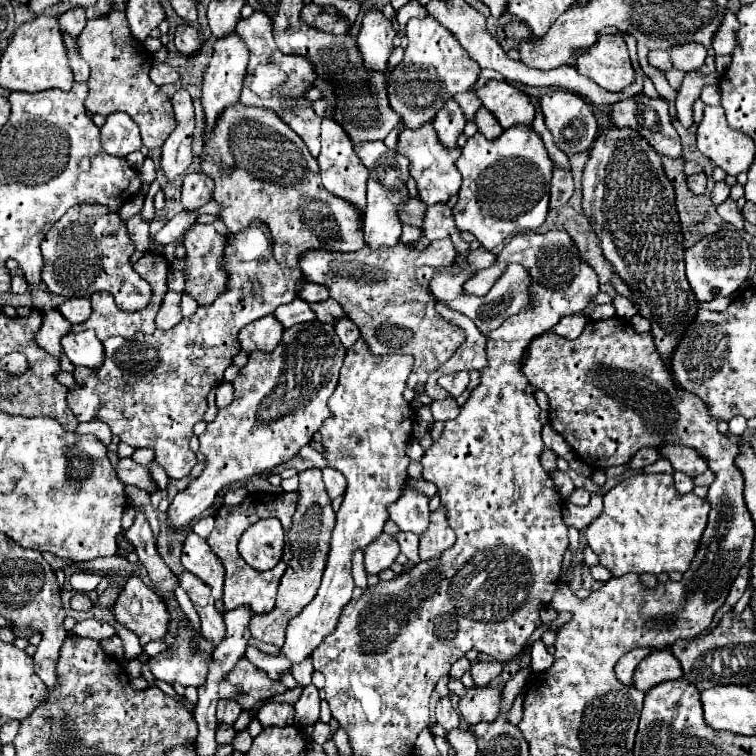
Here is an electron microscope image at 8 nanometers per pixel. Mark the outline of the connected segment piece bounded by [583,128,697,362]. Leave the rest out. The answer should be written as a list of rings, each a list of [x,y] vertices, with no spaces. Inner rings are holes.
[[[603,130],[595,140],[591,158],[583,172],[583,212],[591,220],[595,234],[601,240],[605,258],[613,264],[615,272],[633,290],[639,314],[651,320],[651,334],[661,358],[667,362],[669,354],[683,336],[687,324],[697,314],[697,302],[685,278],[683,262],[683,236],[679,232],[679,220],[675,210],[675,192],[661,168],[659,154],[635,132],[635,130]]]

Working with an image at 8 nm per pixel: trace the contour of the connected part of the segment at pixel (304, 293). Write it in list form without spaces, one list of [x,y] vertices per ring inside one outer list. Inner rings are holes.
[[[307,282],[307,286],[303,286],[299,296],[305,302],[323,302],[323,300],[329,298],[329,292],[325,290],[325,286],[317,286],[315,282]]]

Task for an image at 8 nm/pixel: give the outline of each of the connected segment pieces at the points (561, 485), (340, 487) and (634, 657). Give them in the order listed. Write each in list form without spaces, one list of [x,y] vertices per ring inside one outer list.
[[[556,470],[551,477],[554,481],[556,488],[558,489],[560,496],[566,502],[568,497],[574,490],[574,484],[572,480],[566,473],[560,470]]]
[[[323,468],[323,482],[325,482],[325,488],[327,488],[327,494],[331,498],[337,498],[337,496],[343,496],[345,492],[345,476],[333,468]]]
[[[637,648],[637,650],[627,652],[627,654],[617,662],[617,666],[615,666],[617,678],[619,678],[623,684],[633,686],[633,672],[635,672],[637,664],[639,664],[649,652],[651,652],[651,650],[643,650],[643,648]]]

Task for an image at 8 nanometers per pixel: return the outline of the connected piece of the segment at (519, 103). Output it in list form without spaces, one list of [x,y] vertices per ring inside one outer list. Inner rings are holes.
[[[489,80],[485,86],[477,88],[475,94],[481,104],[497,118],[503,130],[517,124],[531,124],[535,116],[535,108],[529,98],[507,82]]]

